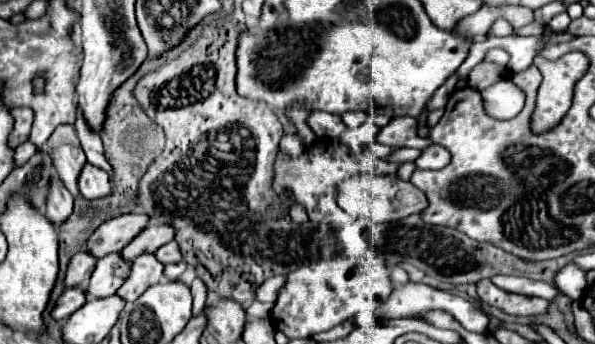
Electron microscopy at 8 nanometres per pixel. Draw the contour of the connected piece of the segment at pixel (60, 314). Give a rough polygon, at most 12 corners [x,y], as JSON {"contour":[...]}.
{"contour":[[68,288],[56,300],[52,318],[68,318],[84,302],[82,288]]}

